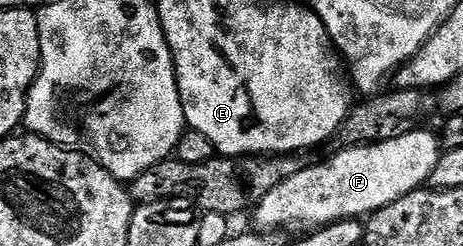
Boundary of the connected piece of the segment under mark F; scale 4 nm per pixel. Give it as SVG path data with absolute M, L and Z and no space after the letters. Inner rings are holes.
M427 130L410 131L401 137L393 137L380 143L343 147L332 159L327 159L324 163L312 162L311 166L301 173L289 177L289 181L281 181L277 189L270 191L259 202L253 211L256 223L254 226L259 229L288 229L287 227L299 227L304 223L307 229L319 229L328 223L338 223L340 219L370 216L393 201L420 190L430 180L441 154L440 136Z

